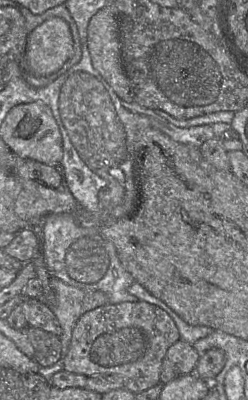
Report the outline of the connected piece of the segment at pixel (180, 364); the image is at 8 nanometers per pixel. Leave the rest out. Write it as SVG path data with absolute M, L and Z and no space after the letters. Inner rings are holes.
M179 339L166 352L160 372L160 382L166 384L171 380L189 373L195 373L200 354L192 344Z

